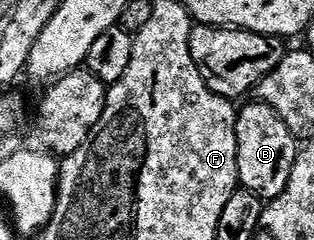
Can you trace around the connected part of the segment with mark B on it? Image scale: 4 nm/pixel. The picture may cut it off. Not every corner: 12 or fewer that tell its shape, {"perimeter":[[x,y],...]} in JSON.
{"perimeter":[[269,105],[236,114],[240,185],[286,191],[298,139]]}

